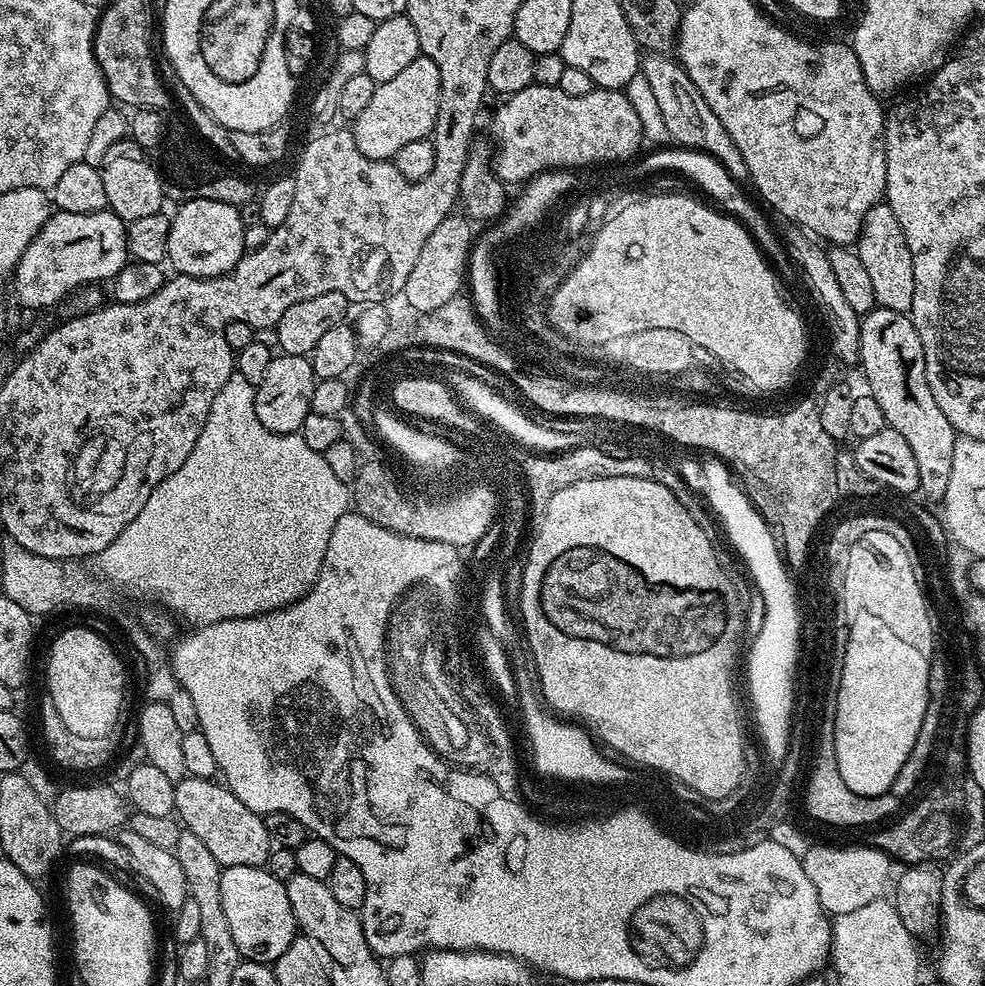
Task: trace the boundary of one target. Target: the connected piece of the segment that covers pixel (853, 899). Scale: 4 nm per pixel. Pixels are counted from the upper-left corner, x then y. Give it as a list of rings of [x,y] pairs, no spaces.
[[[813,843],[802,857],[802,863],[806,878],[810,878],[810,882],[814,882],[814,890],[818,890],[818,902],[833,917],[850,914],[850,910],[859,910],[885,895],[890,860],[883,852],[871,846],[831,848],[828,844]]]

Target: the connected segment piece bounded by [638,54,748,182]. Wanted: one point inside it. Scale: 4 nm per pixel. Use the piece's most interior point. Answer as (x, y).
(690, 123)

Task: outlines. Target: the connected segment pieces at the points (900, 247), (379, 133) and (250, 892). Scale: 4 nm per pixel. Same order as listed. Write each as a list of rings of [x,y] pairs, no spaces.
[[[887,202],[874,205],[866,214],[854,250],[862,258],[862,266],[866,266],[870,283],[874,285],[877,305],[886,310],[911,313],[914,302],[914,262],[910,258],[910,246],[906,246],[902,226],[898,226],[898,218],[894,218],[894,210],[890,210]]]
[[[421,55],[406,70],[399,72],[395,78],[390,78],[390,82],[377,84],[374,95],[370,97],[370,103],[366,105],[366,110],[358,114],[358,118],[351,121],[350,131],[356,148],[366,154],[366,158],[374,158],[378,162],[391,161],[402,150],[402,146],[409,142],[429,139],[436,131],[436,119],[440,113],[440,75],[438,66],[429,56]]]
[[[230,866],[222,871],[222,910],[226,913],[226,922],[230,925],[230,934],[238,945],[238,954],[244,960],[253,960],[259,964],[275,965],[277,958],[286,954],[286,946],[296,941],[298,929],[290,898],[286,894],[286,883],[279,880],[267,867]]]

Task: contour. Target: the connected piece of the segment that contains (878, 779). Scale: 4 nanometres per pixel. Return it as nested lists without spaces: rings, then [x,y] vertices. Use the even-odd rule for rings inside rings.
[[[870,618],[856,620],[848,625],[848,648],[845,650],[844,665],[839,670],[841,674],[840,689],[837,692],[836,717],[833,722],[834,754],[837,756],[838,773],[846,786],[858,796],[876,796],[890,793],[891,783],[898,775],[898,770],[902,764],[910,758],[910,752],[914,750],[915,739],[918,738],[919,728],[922,726],[923,716],[926,714],[928,704],[928,675],[930,671],[924,666],[924,660],[919,660],[916,652],[907,649],[906,644],[894,642],[891,634],[886,634],[882,626],[878,626],[878,621]]]

